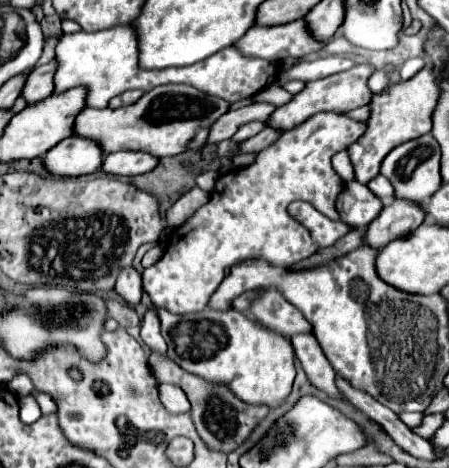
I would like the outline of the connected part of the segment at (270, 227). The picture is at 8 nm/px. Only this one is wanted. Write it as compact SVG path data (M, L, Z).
M319 112L311 116L307 122L299 124L297 128L287 130L279 138L279 142L259 152L257 160L251 166L219 176L209 202L201 206L183 226L173 230L161 260L151 268L143 270L143 290L151 298L153 306L157 308L167 306L167 310L175 314L203 310L207 306L209 296L223 282L225 270L231 268L233 262L239 262L241 258L263 258L269 260L271 264L291 264L313 256L317 248L311 242L311 234L307 234L307 228L299 226L299 222L295 222L287 214L287 204L291 204L293 200L303 200L315 206L321 214L337 216L335 198L343 188L343 180L333 170L331 156L335 152L349 148L349 144L359 140L365 130L367 122L353 120L345 112Z

